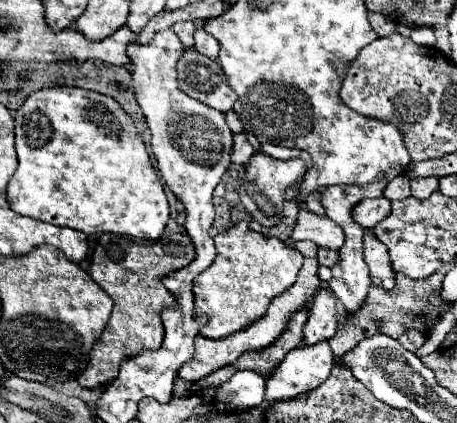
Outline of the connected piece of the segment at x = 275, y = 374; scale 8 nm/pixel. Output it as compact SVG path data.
M321 341L311 347L297 347L293 351L289 351L285 355L285 359L265 379L267 381L265 399L269 403L275 403L275 401L287 401L287 399L295 399L303 393L309 393L309 391L317 389L321 383L325 383L325 379L331 375L331 367L333 367L333 353L331 353L327 341Z

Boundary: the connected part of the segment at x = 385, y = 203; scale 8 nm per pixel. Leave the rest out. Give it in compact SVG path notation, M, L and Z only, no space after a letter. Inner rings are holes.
M385 197L379 199L363 199L353 209L353 219L363 229L373 229L379 221L383 221L391 211L391 201Z

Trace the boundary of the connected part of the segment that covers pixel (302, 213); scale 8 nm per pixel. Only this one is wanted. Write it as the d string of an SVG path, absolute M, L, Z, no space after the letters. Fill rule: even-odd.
M301 205L291 239L295 241L307 239L329 249L341 249L345 235L343 235L343 229L337 223L333 223L329 217L319 217L311 213L305 205Z

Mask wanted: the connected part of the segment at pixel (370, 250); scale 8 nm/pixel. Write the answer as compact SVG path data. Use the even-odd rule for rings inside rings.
M365 231L363 243L365 243L363 257L365 257L365 263L369 265L371 281L379 287L385 287L385 289L395 287L395 271L391 267L387 247L375 237L373 231Z

